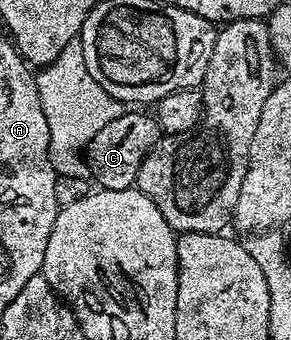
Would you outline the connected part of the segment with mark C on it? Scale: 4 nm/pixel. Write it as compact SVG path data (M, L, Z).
M126 111L119 119L111 119L103 131L98 131L95 139L85 148L85 164L89 167L89 177L100 188L111 191L123 191L134 188L139 167L143 159L153 150L153 144L159 136L156 116L149 117L145 111Z

